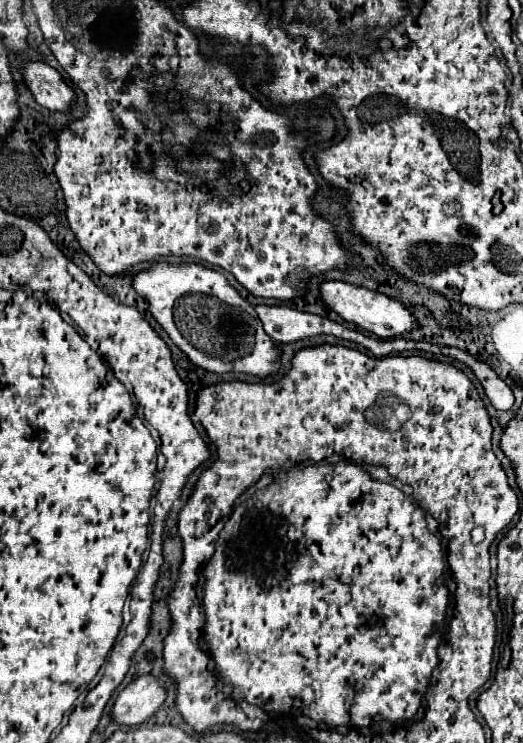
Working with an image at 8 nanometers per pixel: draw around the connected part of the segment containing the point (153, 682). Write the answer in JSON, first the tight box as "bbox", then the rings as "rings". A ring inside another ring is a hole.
{"bbox":[113,675,167,727],"rings":[[[141,675],[117,695],[113,705],[113,719],[127,727],[141,725],[163,705],[165,697],[167,691],[157,677]]]}

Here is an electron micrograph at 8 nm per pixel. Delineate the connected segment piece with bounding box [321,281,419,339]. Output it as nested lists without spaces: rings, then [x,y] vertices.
[[[325,281],[321,285],[321,297],[323,297],[325,305],[329,309],[333,309],[335,313],[339,313],[345,321],[351,321],[351,323],[371,331],[379,339],[393,339],[393,337],[401,337],[409,331],[419,329],[419,321],[409,313],[409,309],[401,301],[391,299],[377,291],[353,287],[349,283],[341,283],[341,281]]]

